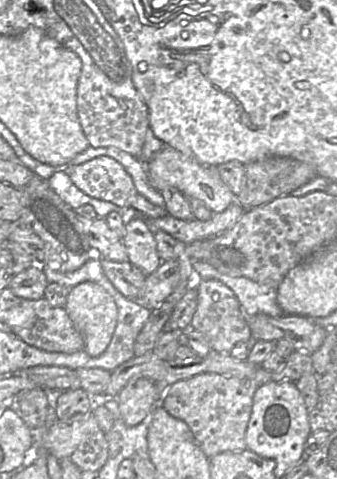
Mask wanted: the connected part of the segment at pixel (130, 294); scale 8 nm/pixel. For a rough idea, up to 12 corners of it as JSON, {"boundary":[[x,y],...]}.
{"boundary":[[101,257],[112,285],[134,301],[147,276],[129,261]]}

